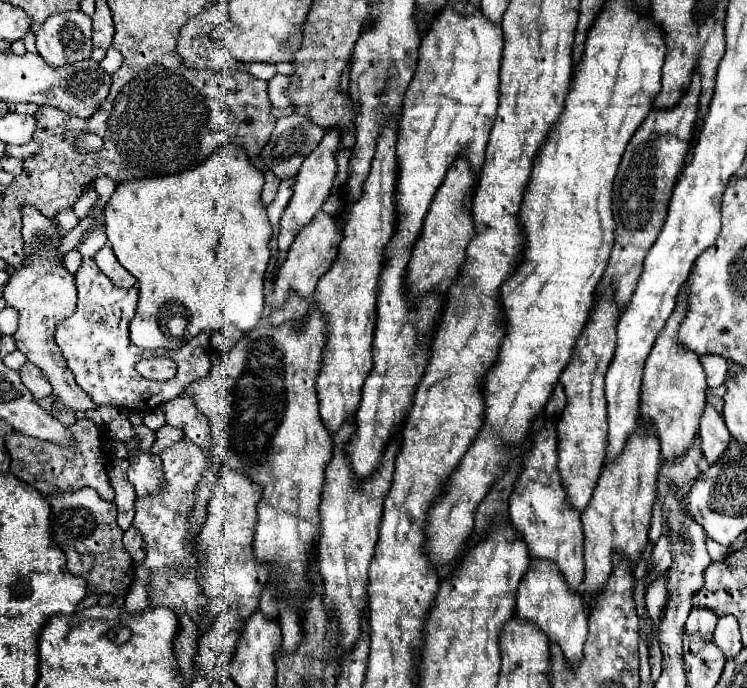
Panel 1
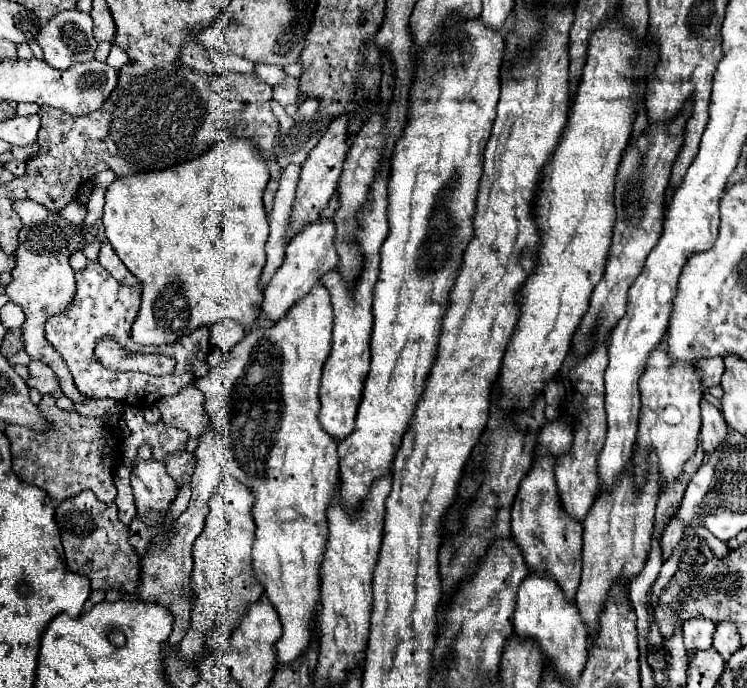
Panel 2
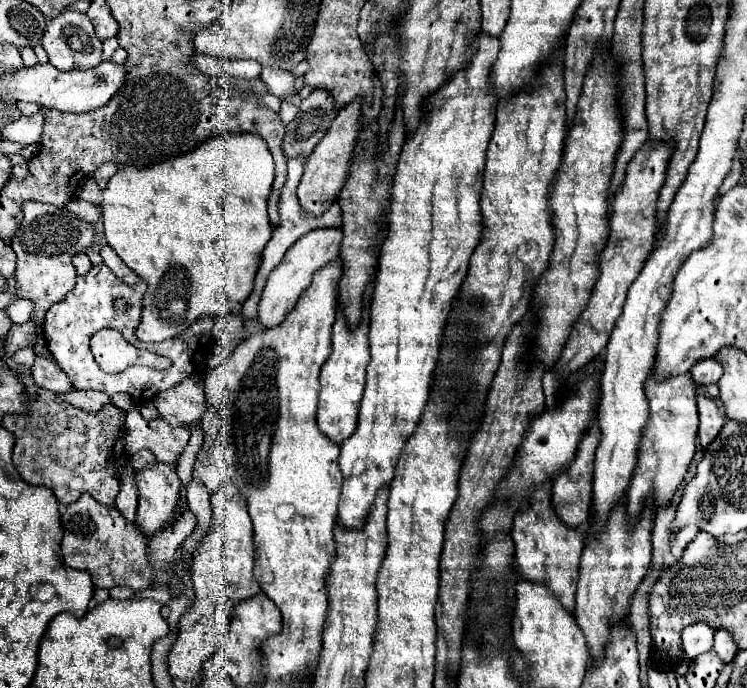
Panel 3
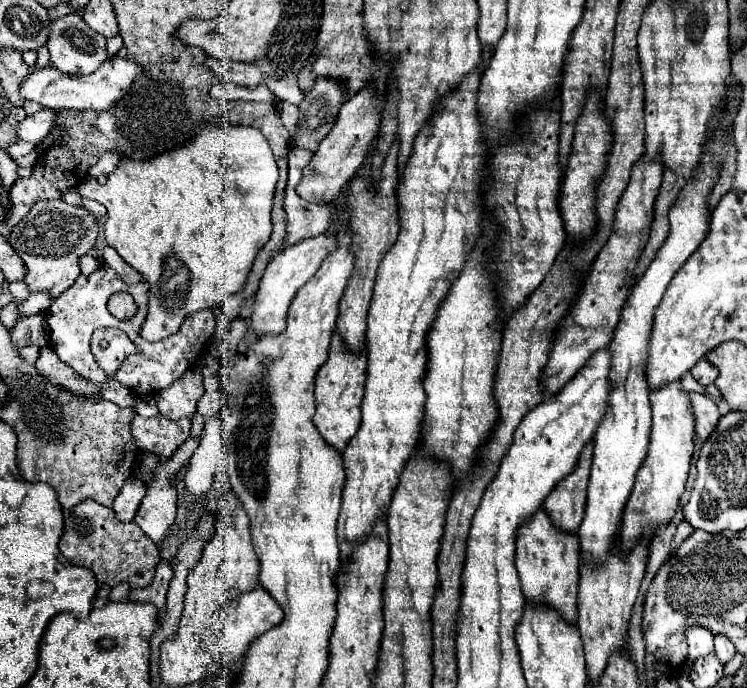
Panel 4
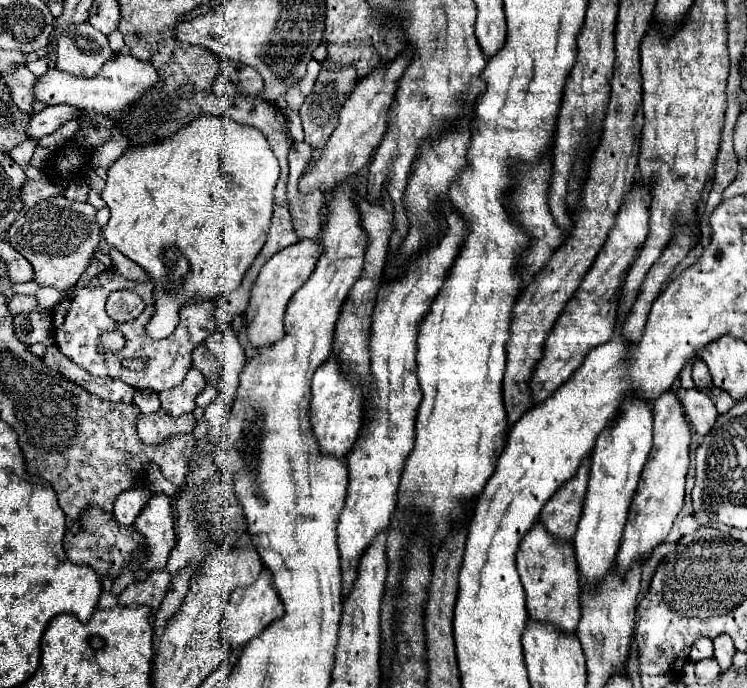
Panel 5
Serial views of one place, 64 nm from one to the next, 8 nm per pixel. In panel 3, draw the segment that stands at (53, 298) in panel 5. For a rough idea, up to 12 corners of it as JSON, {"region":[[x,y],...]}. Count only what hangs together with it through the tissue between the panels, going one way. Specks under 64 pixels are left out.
{"region":[[12,300],[6,314],[12,324],[30,320],[32,306],[28,302]]}

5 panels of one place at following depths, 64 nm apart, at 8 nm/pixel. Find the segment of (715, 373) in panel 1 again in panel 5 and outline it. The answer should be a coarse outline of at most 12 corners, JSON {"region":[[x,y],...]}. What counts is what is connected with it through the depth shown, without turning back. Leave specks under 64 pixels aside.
{"region":[[704,360],[692,366],[692,378],[698,388],[710,388],[712,376]]}

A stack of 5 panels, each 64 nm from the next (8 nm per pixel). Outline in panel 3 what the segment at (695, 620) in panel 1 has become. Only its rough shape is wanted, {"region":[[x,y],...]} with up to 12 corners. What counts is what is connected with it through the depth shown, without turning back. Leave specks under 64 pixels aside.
{"region":[[704,622],[682,630],[688,658],[712,650],[714,630]]}

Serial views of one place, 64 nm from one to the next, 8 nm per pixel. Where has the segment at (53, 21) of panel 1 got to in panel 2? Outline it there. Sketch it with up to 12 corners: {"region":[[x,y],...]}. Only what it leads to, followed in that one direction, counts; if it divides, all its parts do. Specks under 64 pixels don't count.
{"region":[[80,10],[50,18],[36,34],[58,70],[92,60],[98,42]]}

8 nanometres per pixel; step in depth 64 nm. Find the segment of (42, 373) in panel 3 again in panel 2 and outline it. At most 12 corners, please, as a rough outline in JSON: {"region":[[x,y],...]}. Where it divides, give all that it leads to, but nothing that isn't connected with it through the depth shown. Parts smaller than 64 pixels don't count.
{"region":[[42,362],[28,364],[28,386],[40,394],[60,390],[52,370]]}

